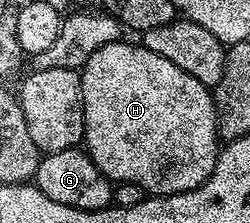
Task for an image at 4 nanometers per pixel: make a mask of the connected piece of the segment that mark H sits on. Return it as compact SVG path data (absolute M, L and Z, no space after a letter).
M127 39L112 41L106 47L98 47L80 73L82 83L82 99L84 100L84 140L89 159L101 169L108 180L113 183L134 183L144 189L145 194L169 197L175 193L188 193L192 189L199 189L202 183L206 183L216 170L216 158L222 148L218 140L218 126L216 124L216 103L209 86L198 83L194 75L186 75L182 67L174 67L170 59L162 59L162 55L154 55L143 43L131 45Z

